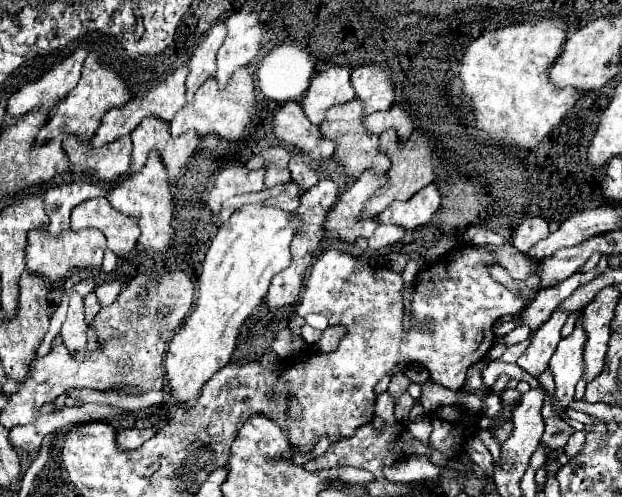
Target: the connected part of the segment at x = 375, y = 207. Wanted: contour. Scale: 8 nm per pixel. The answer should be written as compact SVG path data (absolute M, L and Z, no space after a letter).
M387 130L379 136L379 150L391 158L391 168L387 172L389 182L385 186L381 186L367 200L363 214L361 214L363 218L377 216L387 206L391 206L391 202L395 202L395 200L409 200L417 190L425 188L427 184L431 184L435 180L435 172L433 172L433 154L435 152L433 152L433 144L429 142L429 136L425 136L423 132L413 132L405 144L399 144L395 138L397 138L395 130Z

